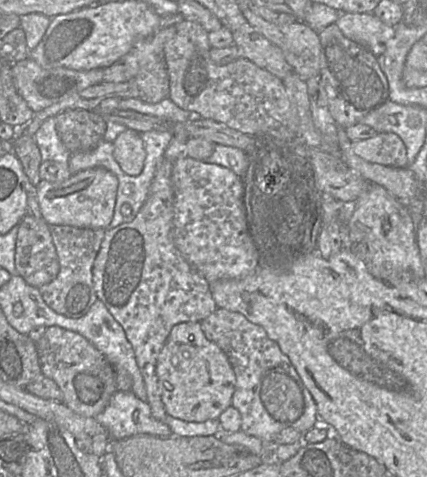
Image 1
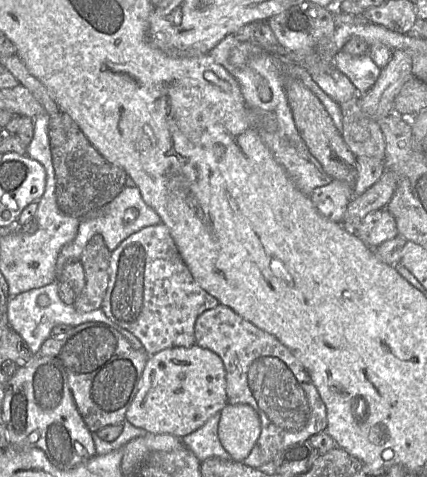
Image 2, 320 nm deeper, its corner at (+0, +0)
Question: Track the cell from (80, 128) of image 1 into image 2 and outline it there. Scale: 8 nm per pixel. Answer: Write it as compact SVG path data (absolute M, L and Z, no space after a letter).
M61 112L50 116L48 135L56 178L56 201L58 208L64 214L84 218L89 212L98 210L110 203L126 187L127 173L122 168L106 160L89 142L78 124L68 114Z

